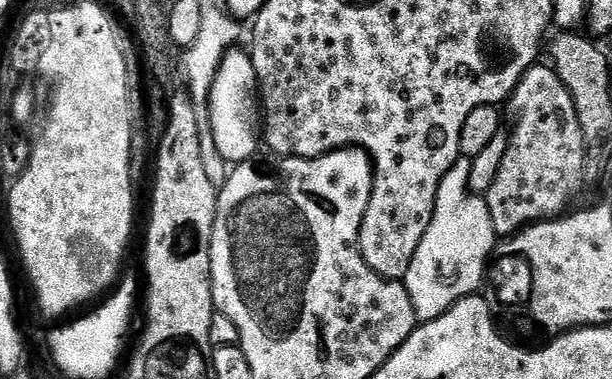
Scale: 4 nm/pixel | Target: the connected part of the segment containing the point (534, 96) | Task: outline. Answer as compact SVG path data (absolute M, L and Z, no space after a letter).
M535 63L532 68L520 79L520 83L514 88L514 94L508 98L508 105L512 108L518 109L518 118L514 121L514 133L509 134L510 146L504 155L504 163L500 163L500 171L494 173L494 182L492 187L484 195L484 200L490 209L490 218L494 224L495 234L513 235L526 228L527 225L536 225L540 221L553 221L565 214L571 208L570 204L574 201L574 196L582 189L582 181L587 180L586 175L586 136L580 125L578 112L574 106L572 95L568 91L568 87L564 87L564 83L558 78L557 73L549 64L542 65L543 63Z

